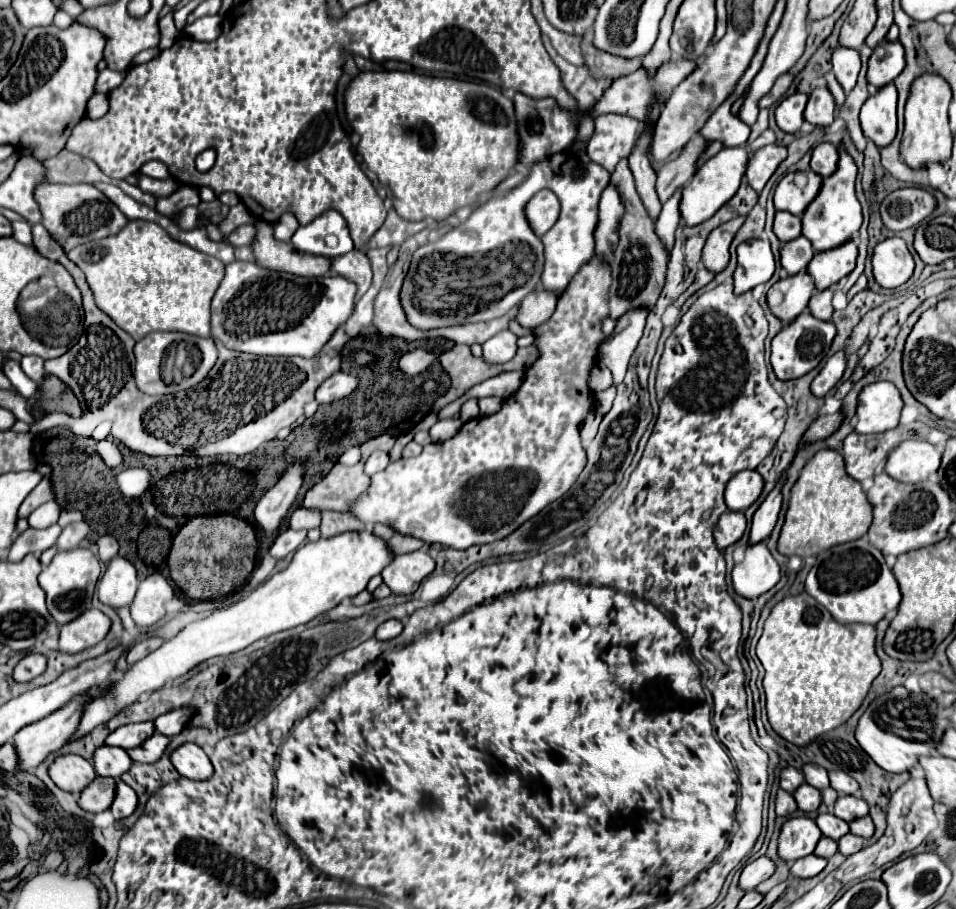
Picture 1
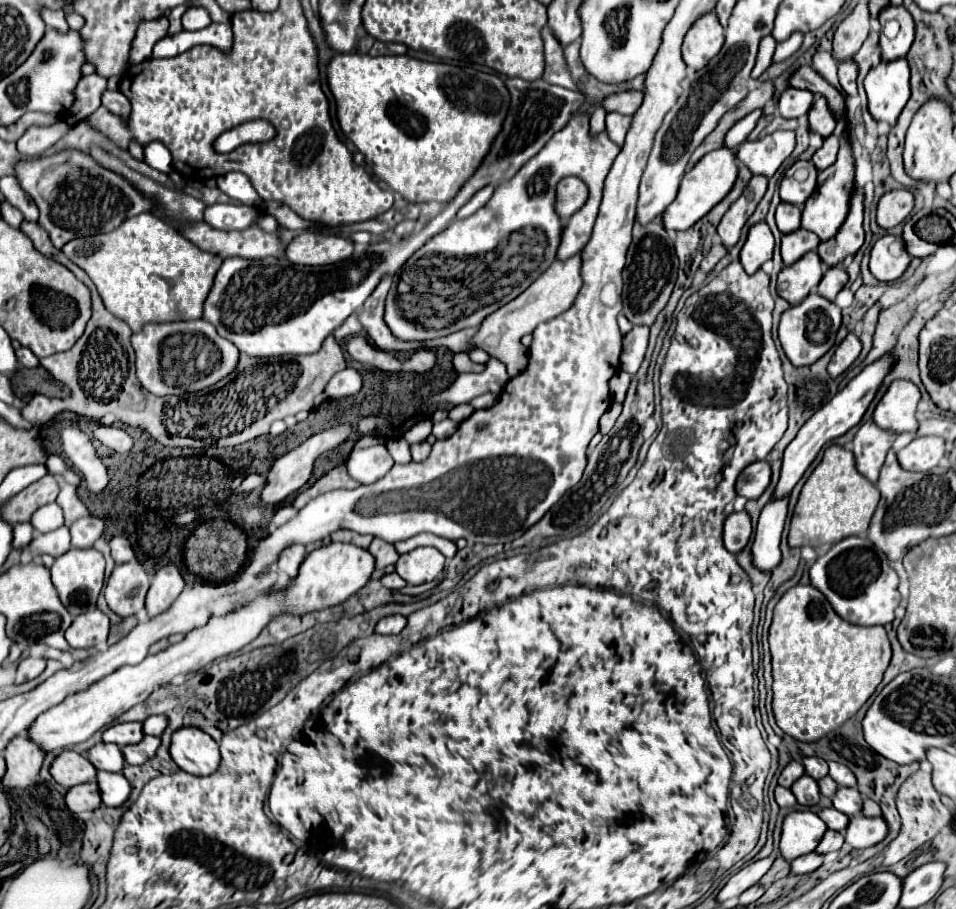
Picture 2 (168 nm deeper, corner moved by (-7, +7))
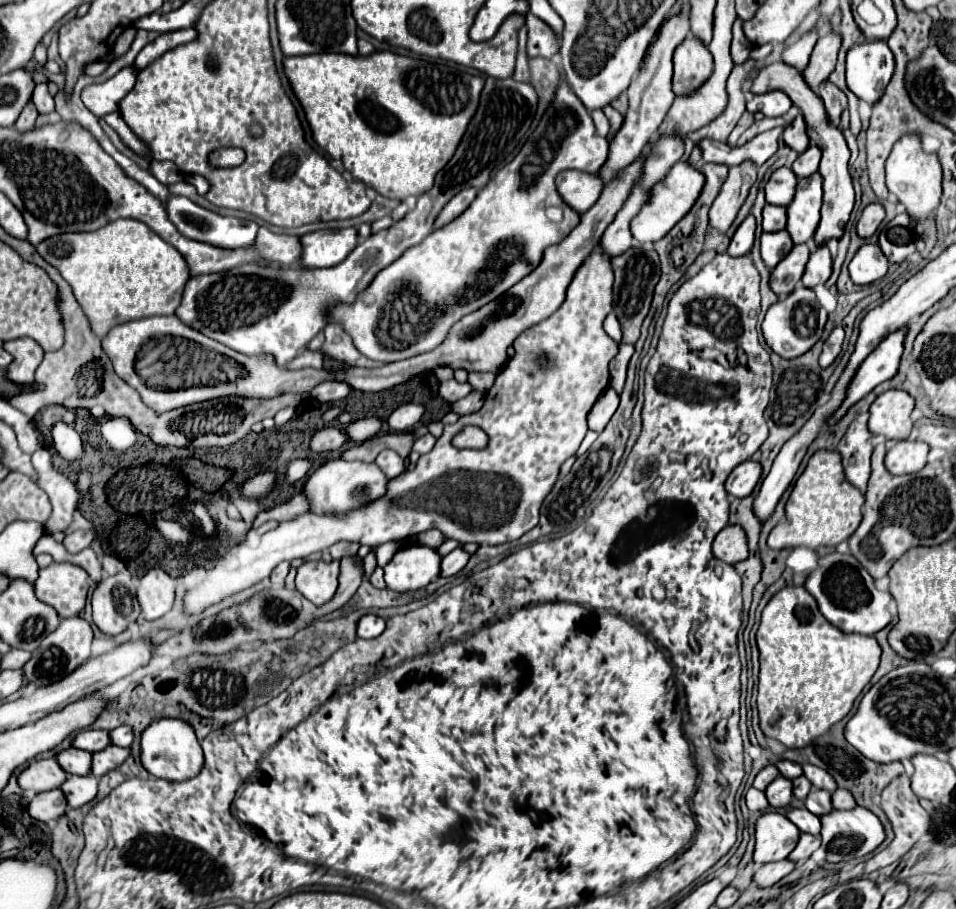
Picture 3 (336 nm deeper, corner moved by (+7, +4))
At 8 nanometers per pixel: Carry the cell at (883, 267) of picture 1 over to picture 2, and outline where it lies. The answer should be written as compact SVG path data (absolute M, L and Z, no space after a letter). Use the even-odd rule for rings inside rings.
M883 236L871 248L869 270L879 282L895 282L907 270L911 256L905 250L905 242L899 236Z

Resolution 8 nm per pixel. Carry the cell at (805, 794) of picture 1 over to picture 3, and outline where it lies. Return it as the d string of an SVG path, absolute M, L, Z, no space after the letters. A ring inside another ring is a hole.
M779 775L777 779L773 779L767 785L765 795L767 795L771 807L787 807L791 803L791 799L793 799L793 785L791 785L789 779Z

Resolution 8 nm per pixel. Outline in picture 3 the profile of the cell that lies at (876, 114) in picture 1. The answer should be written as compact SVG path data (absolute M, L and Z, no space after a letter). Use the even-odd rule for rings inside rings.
M865 41L847 51L847 85L871 105L879 101L893 69L893 53L885 41Z

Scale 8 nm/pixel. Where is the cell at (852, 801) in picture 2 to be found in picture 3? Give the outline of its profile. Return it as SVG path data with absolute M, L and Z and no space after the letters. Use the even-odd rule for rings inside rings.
M811 789L811 793L805 799L805 807L815 815L825 815L825 813L833 811L833 807L829 805L829 797L831 797L831 793L825 793L825 791L819 791L819 789Z

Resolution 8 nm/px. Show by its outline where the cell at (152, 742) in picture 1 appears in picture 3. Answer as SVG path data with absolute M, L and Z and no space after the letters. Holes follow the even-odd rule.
M109 745L109 747L105 747L103 751L93 753L91 775L103 777L105 773L109 773L109 771L115 769L117 765L121 765L121 761L125 761L127 755L129 755L129 749L117 749L115 745Z

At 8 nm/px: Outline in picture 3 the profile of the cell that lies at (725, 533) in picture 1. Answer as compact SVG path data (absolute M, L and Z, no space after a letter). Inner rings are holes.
M727 525L719 537L713 541L713 553L717 559L735 565L749 557L747 535L739 525Z

